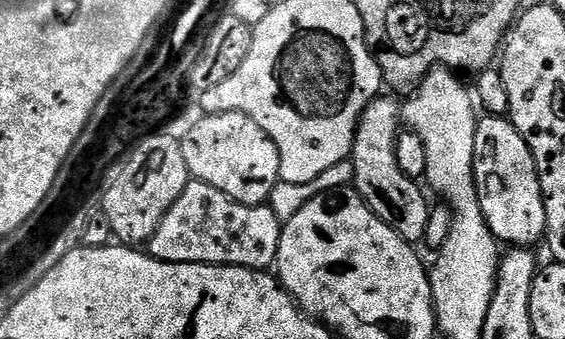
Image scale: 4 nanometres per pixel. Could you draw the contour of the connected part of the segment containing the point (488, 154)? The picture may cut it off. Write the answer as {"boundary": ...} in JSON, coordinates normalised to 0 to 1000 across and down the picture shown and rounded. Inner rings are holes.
{"boundary":[[[858,339],[844,360],[837,525],[848,575],[848,611],[862,670],[881,714],[901,729],[943,729],[963,702],[968,670],[965,590],[958,572],[947,469],[899,342]]]}

